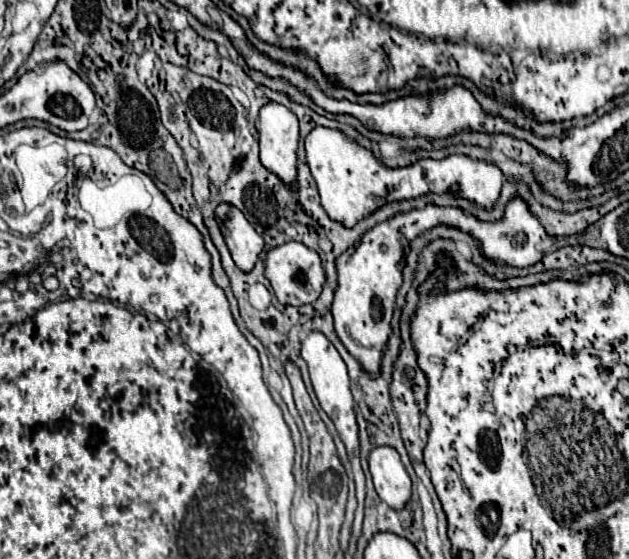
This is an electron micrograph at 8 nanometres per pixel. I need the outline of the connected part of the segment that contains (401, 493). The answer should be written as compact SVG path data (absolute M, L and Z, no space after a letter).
M377 446L369 454L369 470L379 498L399 510L411 496L411 478L391 446Z

